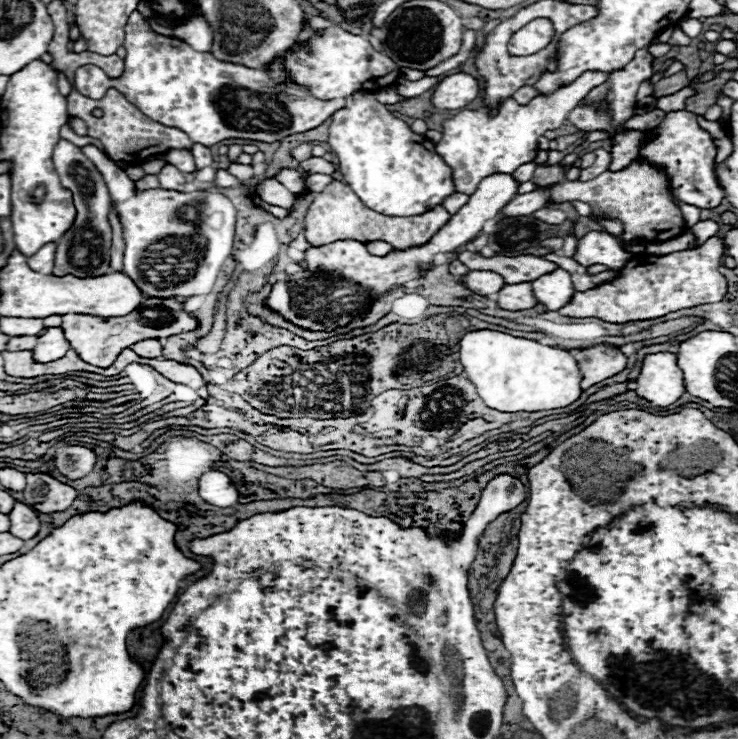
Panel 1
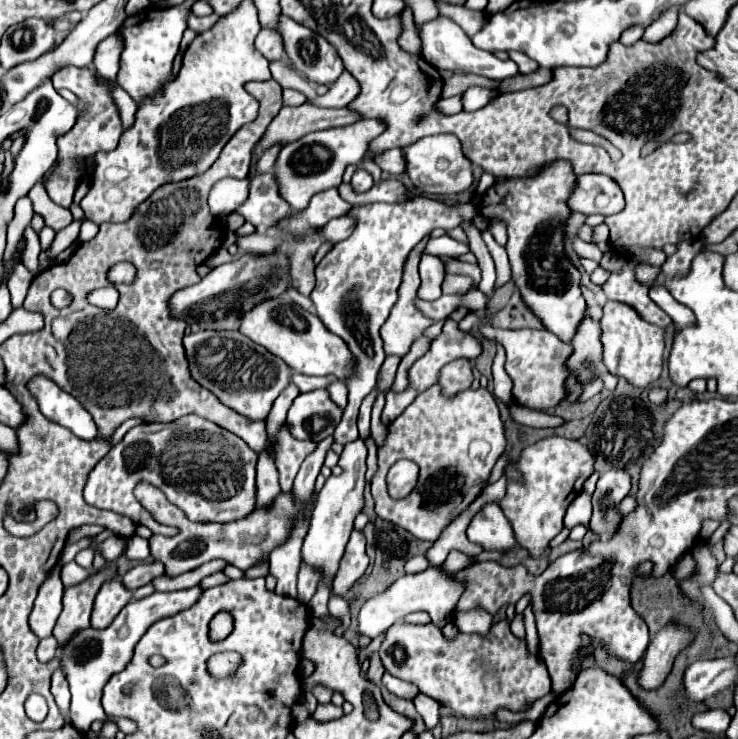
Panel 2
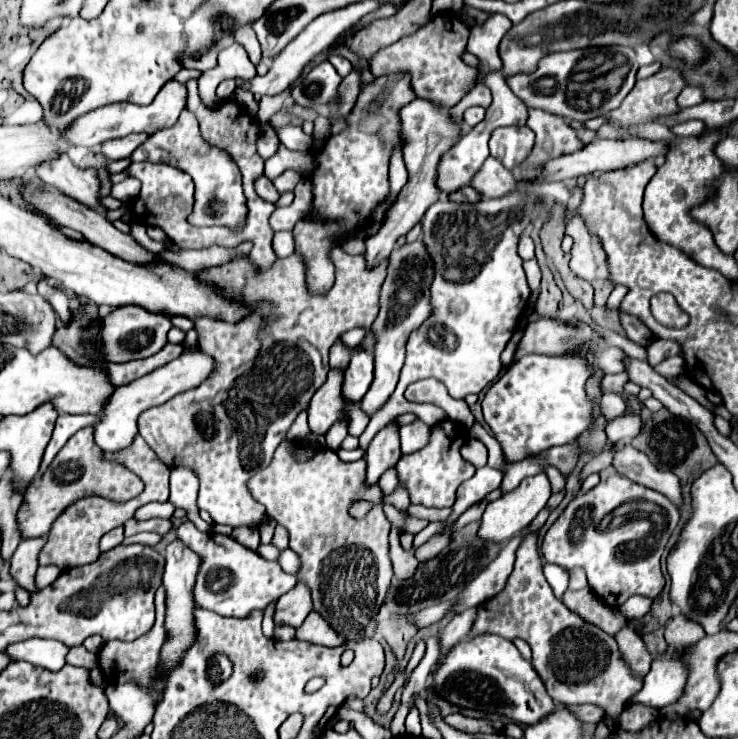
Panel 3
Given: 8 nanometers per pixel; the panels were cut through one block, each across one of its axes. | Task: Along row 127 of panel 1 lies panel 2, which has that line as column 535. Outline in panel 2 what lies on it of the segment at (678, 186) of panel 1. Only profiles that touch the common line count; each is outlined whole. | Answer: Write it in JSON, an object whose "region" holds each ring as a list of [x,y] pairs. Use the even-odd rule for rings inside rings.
{"region":[[[400,620],[386,630],[378,656],[392,676],[414,682],[422,694],[450,706],[458,716],[464,718],[492,718],[496,708],[524,710],[530,702],[544,698],[550,692],[550,674],[546,664],[542,664],[542,660],[528,652],[526,640],[516,638],[510,632],[510,624],[506,620],[494,624],[486,638],[480,638],[476,634],[458,634],[458,638],[452,642],[442,636],[436,624],[418,626]]]}

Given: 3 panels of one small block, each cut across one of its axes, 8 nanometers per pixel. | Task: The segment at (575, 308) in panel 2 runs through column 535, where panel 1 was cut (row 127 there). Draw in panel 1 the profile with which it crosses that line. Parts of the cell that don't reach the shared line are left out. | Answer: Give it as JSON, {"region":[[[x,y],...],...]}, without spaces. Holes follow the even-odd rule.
{"region":[[[132,12],[126,24],[126,38],[124,44],[126,58],[124,58],[124,74],[116,78],[116,90],[120,90],[130,104],[134,104],[140,112],[144,112],[154,122],[164,126],[180,128],[190,136],[192,142],[212,146],[216,142],[228,138],[246,138],[246,140],[260,140],[260,142],[278,142],[290,134],[306,132],[320,126],[328,116],[332,116],[338,108],[346,104],[346,98],[334,100],[318,100],[310,96],[306,90],[298,86],[274,84],[264,70],[252,70],[240,64],[228,64],[216,60],[210,52],[196,52],[186,42],[176,38],[166,38],[154,34],[146,18],[140,12]]]}

